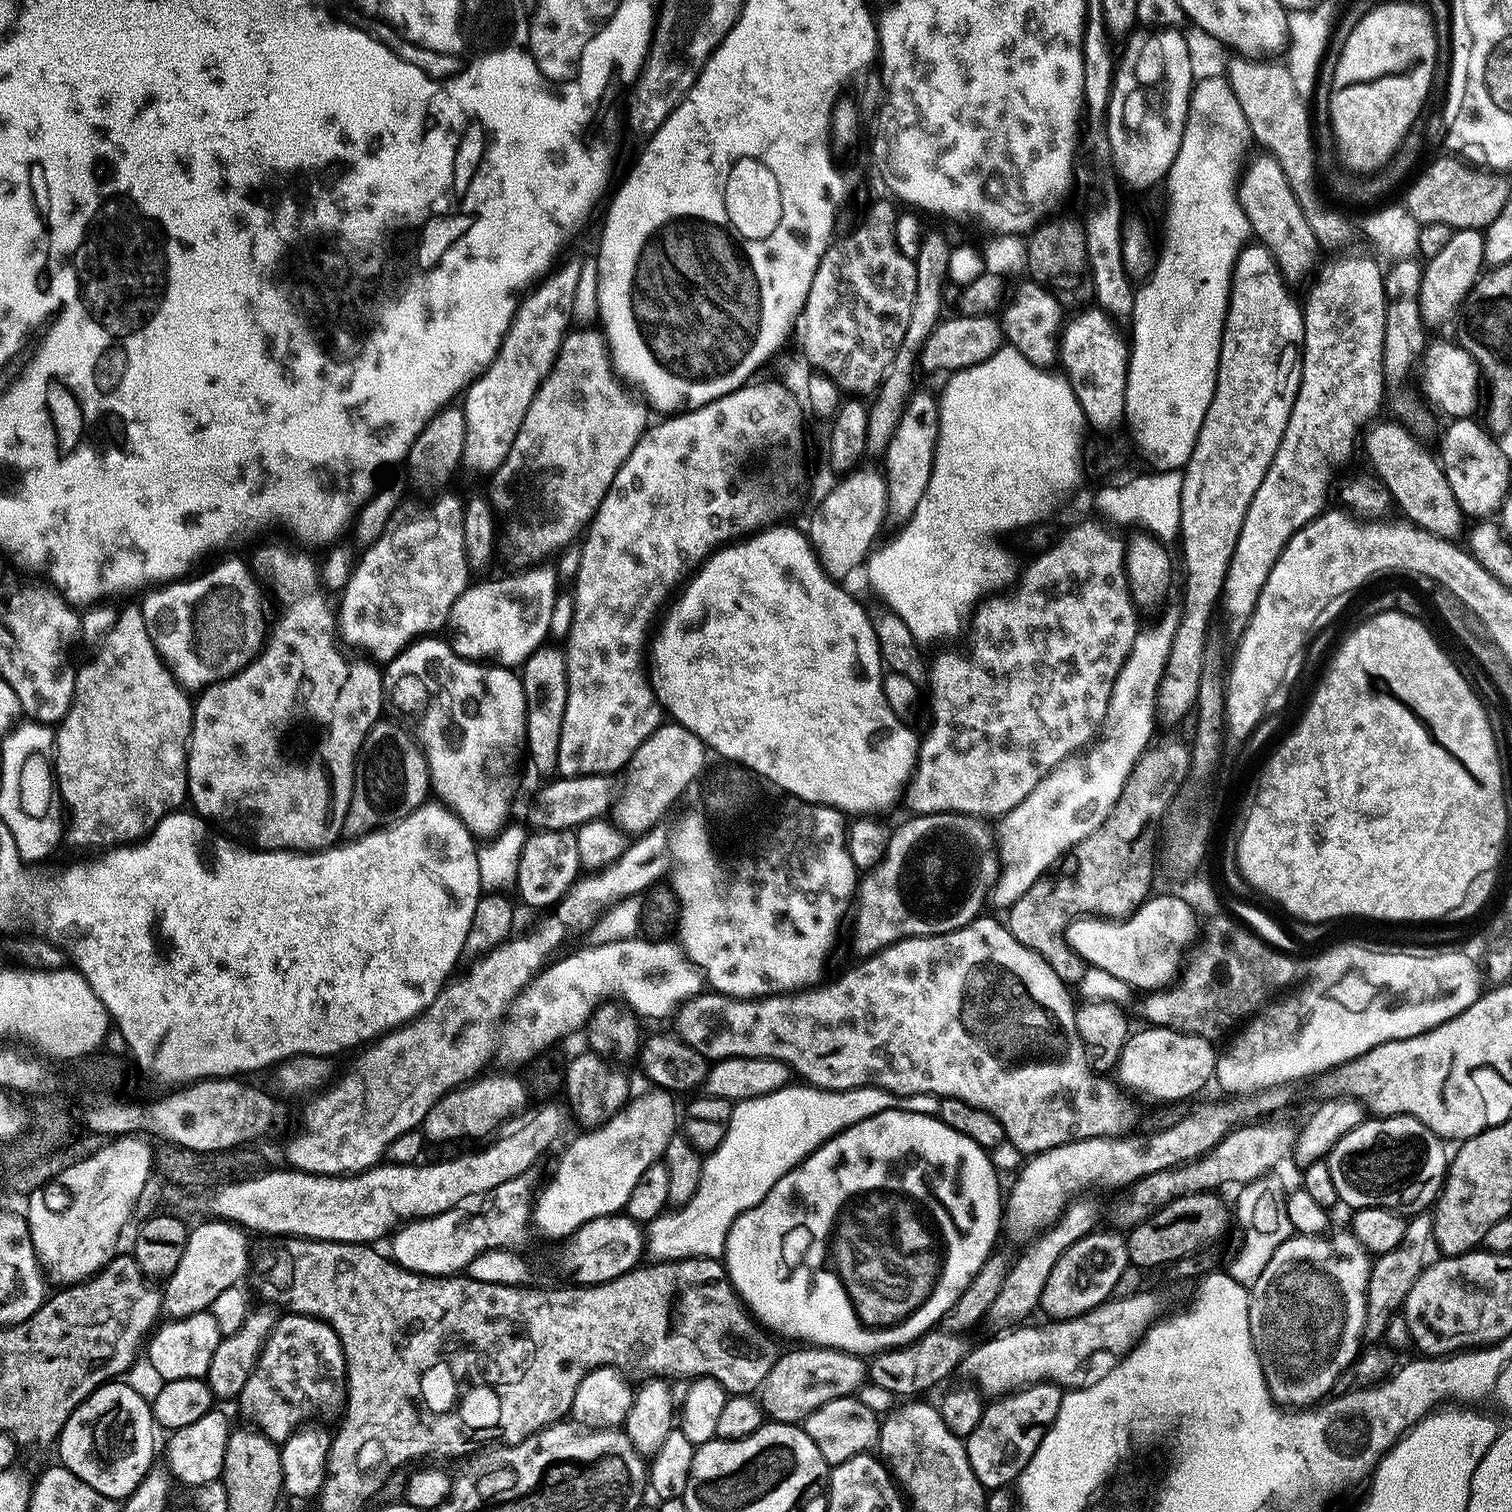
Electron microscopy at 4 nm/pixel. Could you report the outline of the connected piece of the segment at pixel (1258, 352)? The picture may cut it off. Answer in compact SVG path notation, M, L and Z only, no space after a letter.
M1252 242L1240 251L1232 271L1232 289L1218 354L1214 398L1210 402L1210 410L1206 410L1206 418L1202 418L1202 430L1198 430L1194 454L1190 454L1188 463L1182 469L1178 543L1184 551L1184 605L1180 608L1180 616L1175 617L1176 629L1170 642L1170 654L1156 691L1156 716L1161 725L1178 723L1196 707L1198 682L1202 682L1202 670L1206 663L1204 651L1208 648L1208 623L1215 612L1217 615L1226 570L1238 546L1238 534L1242 530L1246 510L1250 510L1250 501L1254 499L1258 486L1262 486L1262 478L1266 478L1266 470L1270 470L1274 454L1278 454L1278 442L1282 442L1286 422L1290 422L1290 410L1294 410L1294 398L1302 378L1304 314L1287 287L1289 285L1281 275L1276 259L1263 244Z

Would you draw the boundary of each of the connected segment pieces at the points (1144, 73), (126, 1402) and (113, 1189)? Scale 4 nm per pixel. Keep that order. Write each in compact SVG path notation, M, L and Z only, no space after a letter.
M1164 28L1156 34L1133 33L1113 73L1107 136L1113 170L1126 188L1146 190L1161 183L1177 157L1185 133L1194 79L1186 37L1178 31Z
M105 1382L95 1388L85 1400L77 1406L66 1418L64 1428L58 1437L58 1449L60 1448L59 1463L70 1470L86 1486L94 1486L98 1494L117 1502L128 1499L128 1495L146 1478L146 1474L152 1471L156 1456L156 1432L152 1419L151 1403L136 1388L131 1388L124 1382Z
M132 1134L109 1139L98 1154L90 1154L90 1158L82 1158L62 1170L58 1184L68 1191L65 1208L51 1208L44 1201L43 1191L27 1197L30 1238L40 1271L49 1285L80 1284L101 1272L117 1255L120 1235L128 1220L133 1219L132 1211L142 1186L154 1171L154 1150L144 1140L147 1139Z

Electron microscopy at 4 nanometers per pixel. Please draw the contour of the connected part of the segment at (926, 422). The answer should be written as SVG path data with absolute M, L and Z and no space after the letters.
M924 392L913 393L906 410L902 412L898 427L882 454L882 475L887 482L887 512L885 523L900 528L913 516L925 493L926 485L933 472L933 454L936 452L937 432L940 429L939 401L935 395Z

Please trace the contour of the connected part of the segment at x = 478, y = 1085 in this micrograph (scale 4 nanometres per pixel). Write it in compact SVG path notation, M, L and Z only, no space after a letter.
M481 1075L459 1088L446 1092L444 1097L429 1110L422 1125L422 1131L429 1141L460 1140L463 1136L491 1137L501 1125L519 1116L529 1107L530 1093L524 1087L524 1081L519 1075L488 1075Z

